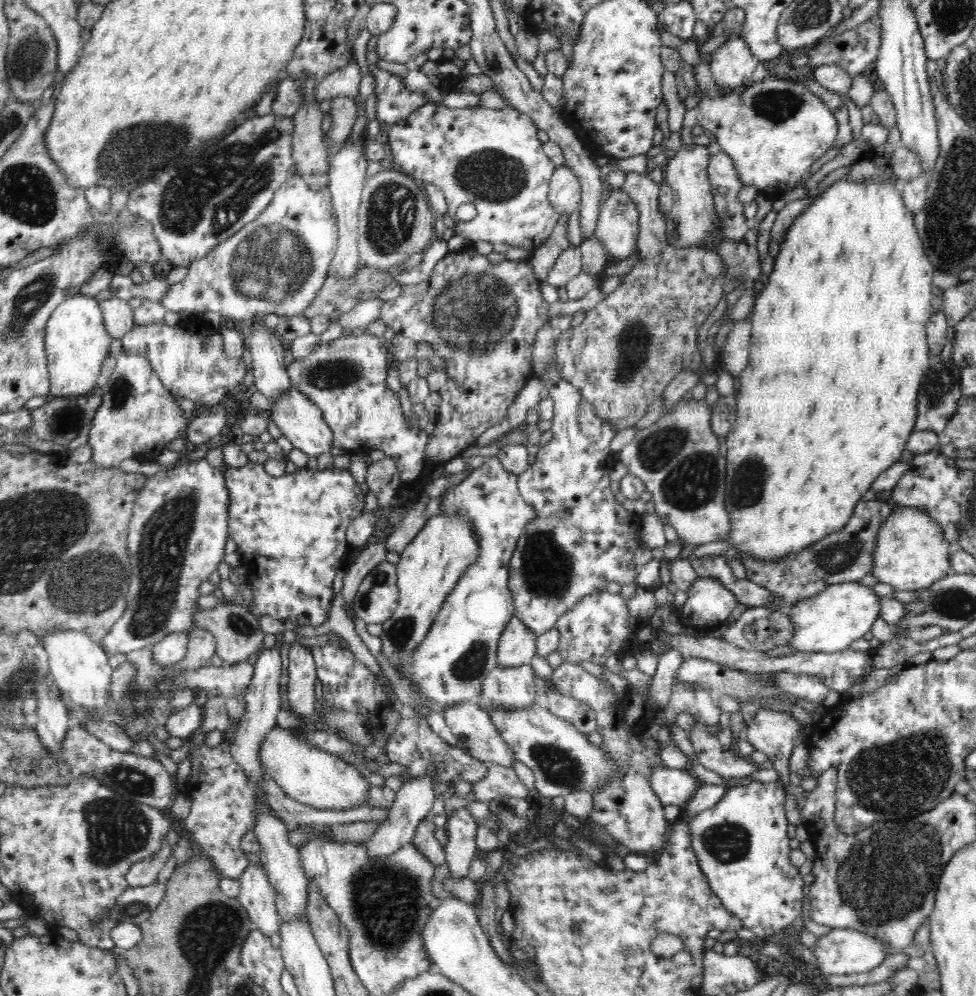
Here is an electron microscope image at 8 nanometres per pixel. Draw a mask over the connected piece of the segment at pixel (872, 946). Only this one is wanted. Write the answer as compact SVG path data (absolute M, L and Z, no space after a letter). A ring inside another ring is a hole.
M830 929L828 934L818 937L813 952L817 960L816 966L822 976L854 974L880 966L888 956L888 943L854 929Z

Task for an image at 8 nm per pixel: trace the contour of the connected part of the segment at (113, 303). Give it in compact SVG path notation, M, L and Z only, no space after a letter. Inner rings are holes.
M109 287L98 292L94 298L98 301L108 334L113 339L121 339L135 325L130 303L116 298Z

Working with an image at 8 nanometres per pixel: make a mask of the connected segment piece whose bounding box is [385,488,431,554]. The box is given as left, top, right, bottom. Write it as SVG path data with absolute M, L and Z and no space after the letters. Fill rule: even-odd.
M422 488L422 494L418 498L418 502L402 516L400 524L394 528L393 532L388 536L385 549L387 552L401 552L414 540L414 537L422 530L424 523L427 521L425 513L426 504L431 498Z

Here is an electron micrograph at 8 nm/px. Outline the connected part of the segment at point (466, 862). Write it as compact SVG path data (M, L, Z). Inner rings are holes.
M460 808L447 818L445 858L448 868L455 872L458 879L468 876L470 862L480 853L474 840L478 827L468 808Z

